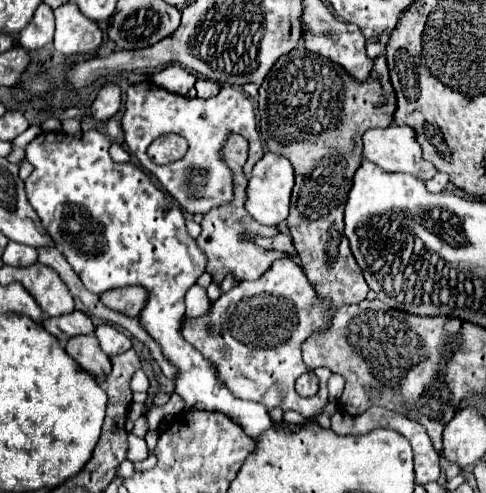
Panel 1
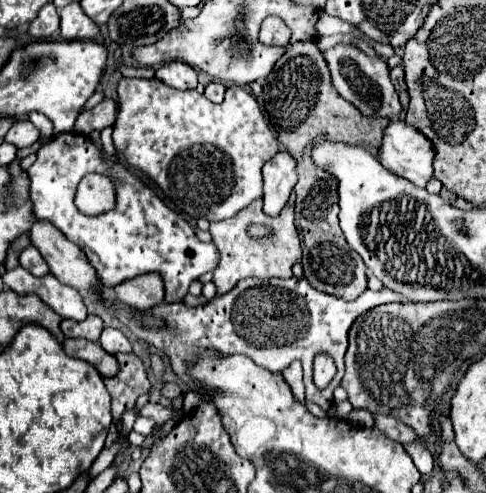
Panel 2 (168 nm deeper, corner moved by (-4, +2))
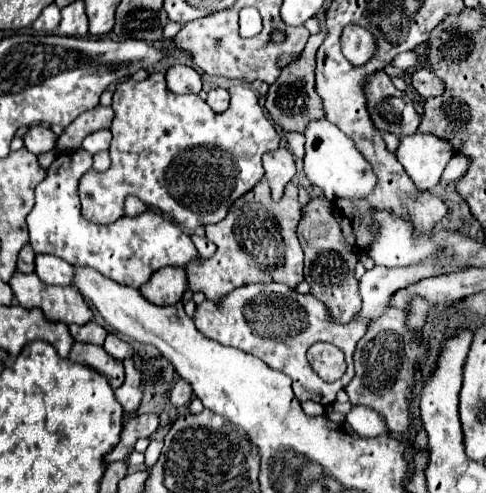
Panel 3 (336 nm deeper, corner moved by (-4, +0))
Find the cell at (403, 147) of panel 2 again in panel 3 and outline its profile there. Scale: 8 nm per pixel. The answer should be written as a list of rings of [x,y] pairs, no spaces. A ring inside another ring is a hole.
[[[415,133],[401,139],[395,155],[407,175],[413,179],[415,187],[421,191],[429,191],[439,183],[441,173],[455,151],[445,139],[427,133]]]

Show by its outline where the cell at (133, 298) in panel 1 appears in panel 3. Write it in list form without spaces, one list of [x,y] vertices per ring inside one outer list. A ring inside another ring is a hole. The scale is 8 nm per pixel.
[[[163,267],[141,287],[141,295],[155,305],[173,305],[187,291],[187,273],[181,267]]]

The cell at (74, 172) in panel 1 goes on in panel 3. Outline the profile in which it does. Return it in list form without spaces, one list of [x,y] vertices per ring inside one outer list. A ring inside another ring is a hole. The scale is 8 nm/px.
[[[83,149],[57,155],[55,163],[47,169],[47,179],[37,185],[35,207],[27,215],[35,253],[61,257],[73,267],[91,267],[107,279],[135,289],[139,289],[157,269],[167,265],[187,267],[187,263],[199,255],[185,229],[155,211],[147,211],[139,217],[123,217],[109,225],[97,225],[83,219],[77,187],[79,179],[91,169],[91,163],[91,155]]]

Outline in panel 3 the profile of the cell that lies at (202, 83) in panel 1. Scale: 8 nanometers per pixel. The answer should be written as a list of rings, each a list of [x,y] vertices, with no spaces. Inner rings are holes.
[[[211,89],[207,95],[207,105],[215,111],[215,113],[223,113],[229,105],[229,93],[225,89]]]

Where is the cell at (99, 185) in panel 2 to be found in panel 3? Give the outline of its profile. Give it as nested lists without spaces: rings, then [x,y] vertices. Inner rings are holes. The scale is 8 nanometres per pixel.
[[[151,73],[145,81],[121,81],[117,83],[117,89],[113,93],[113,123],[111,123],[111,133],[113,133],[113,141],[111,141],[111,167],[107,171],[89,171],[83,179],[81,179],[81,187],[79,187],[79,195],[81,195],[81,205],[83,205],[83,217],[93,221],[93,223],[113,223],[117,219],[121,219],[125,215],[125,197],[135,195],[139,197],[145,205],[159,209],[163,213],[167,213],[175,223],[179,223],[185,229],[195,229],[199,225],[211,225],[211,223],[219,223],[221,219],[225,219],[229,207],[233,205],[233,201],[237,201],[241,195],[245,195],[245,191],[249,191],[249,187],[255,187],[261,179],[263,179],[263,165],[261,165],[261,155],[265,151],[273,151],[279,147],[279,135],[275,131],[275,127],[269,123],[269,119],[265,117],[259,99],[255,95],[255,91],[251,91],[249,87],[243,85],[235,85],[229,89],[231,95],[231,103],[229,109],[225,113],[213,113],[213,109],[199,97],[199,95],[177,95],[173,91],[167,89],[165,85],[165,75],[163,73]]]

